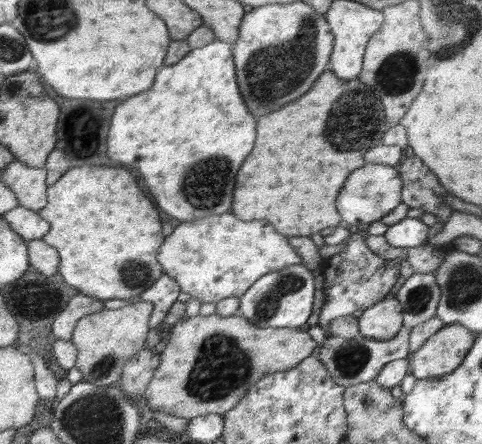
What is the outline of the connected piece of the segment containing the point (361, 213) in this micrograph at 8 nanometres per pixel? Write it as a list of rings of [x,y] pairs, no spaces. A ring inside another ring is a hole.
[[[367,163],[347,183],[347,191],[339,195],[339,211],[343,211],[343,221],[349,225],[365,227],[373,221],[385,218],[387,214],[402,204],[402,190],[405,184],[393,167],[382,163]]]

